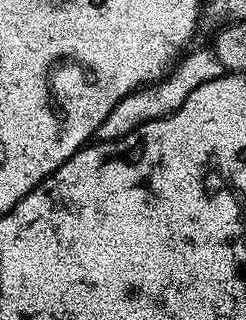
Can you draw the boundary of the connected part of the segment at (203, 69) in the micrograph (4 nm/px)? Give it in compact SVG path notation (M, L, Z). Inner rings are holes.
M211 48L195 49L185 52L168 76L161 81L151 85L141 85L139 89L126 95L126 99L119 101L114 107L114 111L110 111L110 115L106 115L106 119L102 119L102 127L98 127L96 137L102 141L113 141L119 137L130 135L130 131L142 127L142 123L169 117L174 111L178 111L178 107L182 107L182 103L186 103L187 97L196 88L202 87L202 83L210 83L210 79L221 76L220 61L215 52Z

